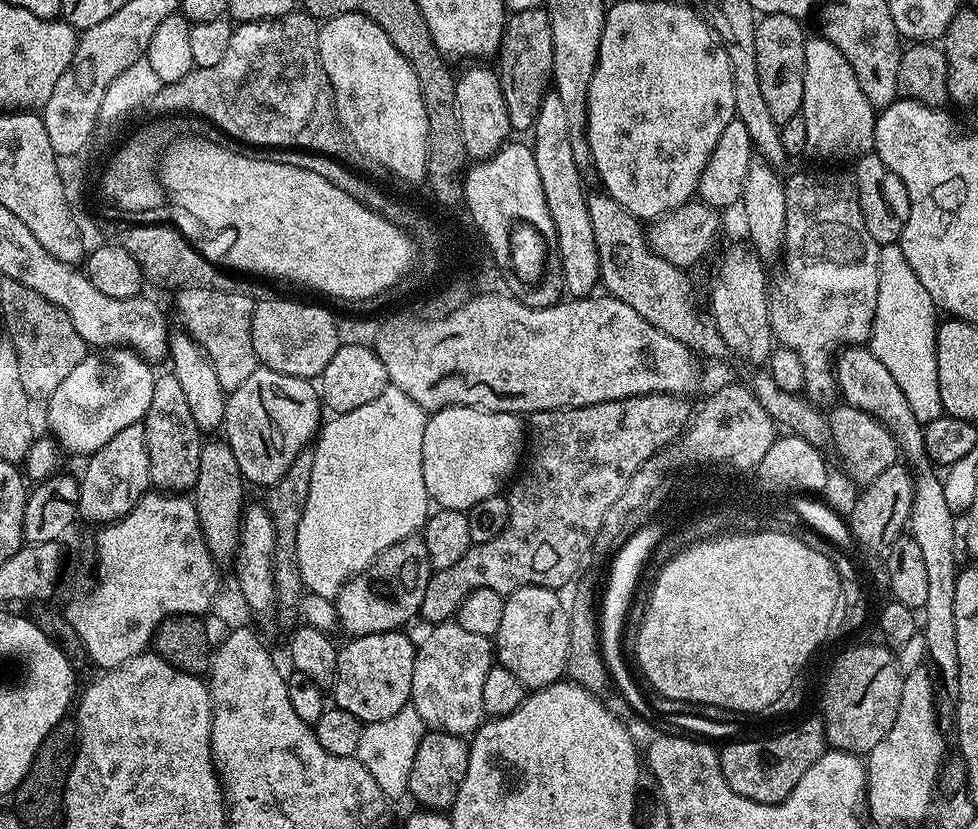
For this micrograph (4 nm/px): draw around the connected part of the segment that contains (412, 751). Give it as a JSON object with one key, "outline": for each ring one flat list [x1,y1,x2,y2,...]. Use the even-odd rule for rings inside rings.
{"outline":[[410,702,404,704,393,717,365,725,356,757,370,770,379,788,389,799,395,800,407,795,414,756,417,754,418,744,424,737,425,731,424,720]]}

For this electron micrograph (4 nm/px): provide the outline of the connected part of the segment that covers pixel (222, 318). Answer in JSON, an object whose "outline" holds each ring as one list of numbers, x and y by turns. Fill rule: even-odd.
{"outline":[[184,286,177,292,180,293,176,296,176,306,184,322,183,329,198,341,202,350,206,350,210,362,214,362,214,371,218,373,218,383,224,393,238,390,238,386,242,386,258,366,252,337,257,301,246,294,213,288]]}

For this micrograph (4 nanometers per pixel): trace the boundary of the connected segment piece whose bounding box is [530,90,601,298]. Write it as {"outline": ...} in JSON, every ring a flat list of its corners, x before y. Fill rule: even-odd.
{"outline":[[555,90,549,91,542,102,535,124,530,129,530,136,534,166,538,166,538,178,542,178,546,206,550,206,550,216,554,218,554,234,558,234,564,291,572,298,593,295,601,283,601,276,598,248,595,246,593,227,587,210,589,193,584,190,584,184,580,181,582,170,578,162,574,162,574,146,570,142,570,118,566,114,566,102,562,102]]}

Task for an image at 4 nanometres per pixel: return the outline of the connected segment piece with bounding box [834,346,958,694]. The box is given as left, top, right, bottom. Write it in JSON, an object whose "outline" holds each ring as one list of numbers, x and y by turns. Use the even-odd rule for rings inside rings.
{"outline":[[849,346,840,349,834,361,834,371,839,395,844,395,841,396,843,403,870,414,875,420,881,420,895,438,899,455,914,469,912,509,906,528,912,540,918,542,918,550,922,550,922,559,926,561,927,593,922,609,922,648,926,653,927,663,934,669,942,688,944,683,948,694,955,693,958,678,958,634,954,634,954,586,958,571,958,526,952,522,954,509,946,502,941,477,937,469,930,466,928,455,924,453,921,417,910,410,906,394,902,394,902,389,898,387,898,382,894,382,890,370,886,370,886,366,882,366,882,362,874,358,871,347]]}

